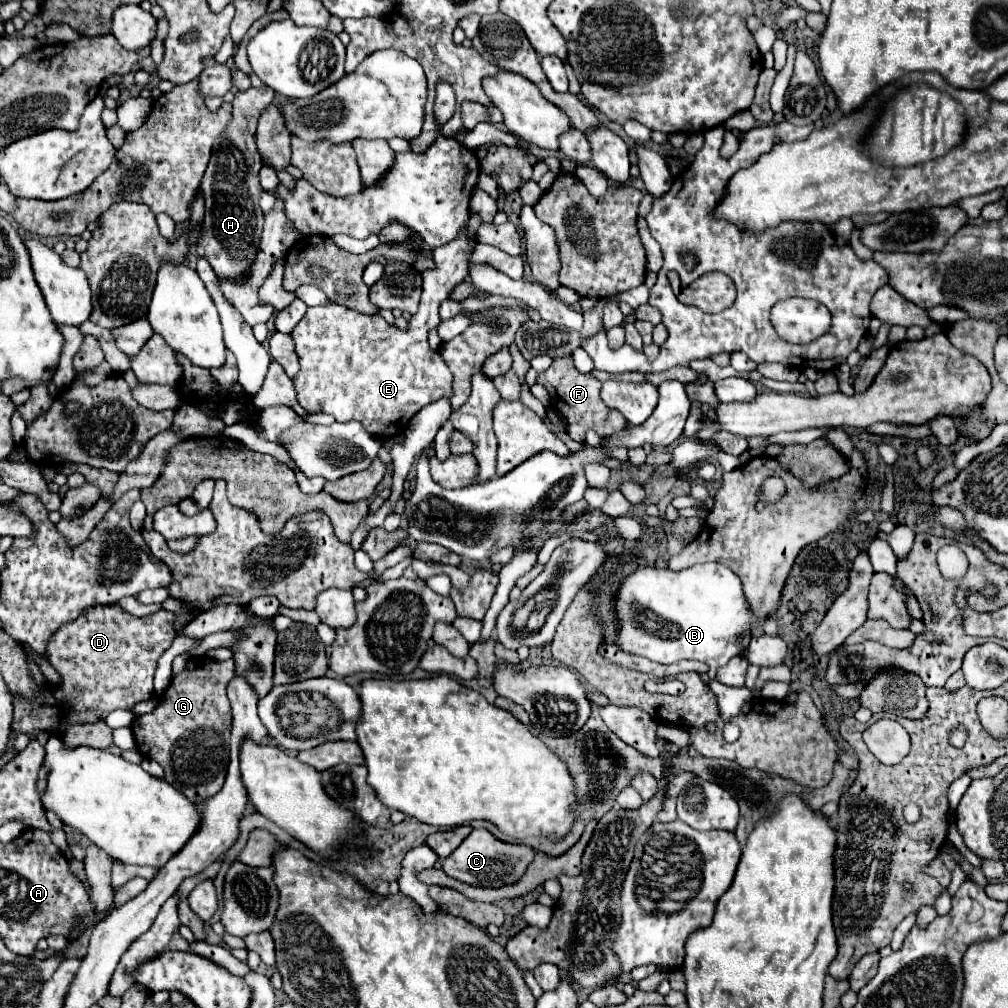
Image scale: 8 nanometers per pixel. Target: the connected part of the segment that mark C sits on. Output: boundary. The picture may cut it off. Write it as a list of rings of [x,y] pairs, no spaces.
[[[480,828],[480,830],[472,830],[470,836],[454,850],[454,854],[442,860],[442,870],[450,878],[456,878],[470,886],[502,888],[502,886],[510,886],[518,882],[534,856],[536,852],[532,846],[502,842],[494,834],[490,834],[486,828]]]

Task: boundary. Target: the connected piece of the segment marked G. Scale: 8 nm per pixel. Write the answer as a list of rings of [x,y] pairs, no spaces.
[[[210,660],[210,670],[186,666],[176,674],[160,696],[158,706],[134,718],[132,732],[144,758],[156,760],[164,768],[164,780],[180,790],[192,804],[206,802],[224,786],[230,758],[232,710],[226,698],[226,684],[234,676],[234,660]]]

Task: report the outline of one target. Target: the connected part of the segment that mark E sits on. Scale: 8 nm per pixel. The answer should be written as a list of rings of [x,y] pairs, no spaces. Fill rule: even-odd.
[[[470,212],[466,228],[454,238],[452,242],[434,248],[434,268],[422,272],[424,290],[420,298],[420,308],[412,316],[408,330],[400,330],[392,324],[386,324],[386,320],[380,314],[366,316],[356,310],[350,310],[342,304],[336,304],[328,300],[324,306],[312,306],[308,308],[306,316],[298,322],[298,326],[292,330],[292,338],[296,342],[296,354],[300,358],[300,372],[294,376],[294,388],[298,394],[298,402],[304,410],[310,414],[332,414],[338,422],[350,422],[358,420],[370,434],[378,438],[396,438],[406,428],[408,420],[426,404],[436,402],[442,396],[452,396],[452,372],[448,370],[442,356],[430,348],[428,344],[428,330],[436,328],[440,324],[438,318],[438,306],[442,300],[446,300],[452,290],[464,280],[470,266],[470,254],[472,246],[476,244],[476,230],[480,228],[482,218],[478,212]]]

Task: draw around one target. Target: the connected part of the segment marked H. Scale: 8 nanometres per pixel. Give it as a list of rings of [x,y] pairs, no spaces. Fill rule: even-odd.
[[[250,88],[236,94],[232,100],[234,120],[226,128],[222,140],[218,140],[218,144],[212,148],[212,158],[202,180],[206,216],[204,234],[200,232],[198,236],[198,256],[210,262],[220,280],[246,280],[250,266],[256,262],[264,226],[264,212],[258,204],[264,188],[258,182],[262,158],[256,148],[256,126],[260,112],[272,100],[274,92],[270,88]]]

